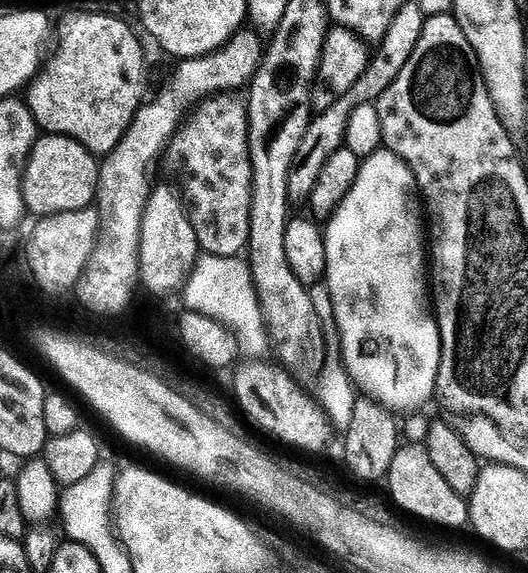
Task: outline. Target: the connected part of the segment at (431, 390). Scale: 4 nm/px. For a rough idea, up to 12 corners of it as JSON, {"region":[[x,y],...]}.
{"region":[[364,157],[324,229],[350,381],[437,392],[441,331],[413,172]]}

